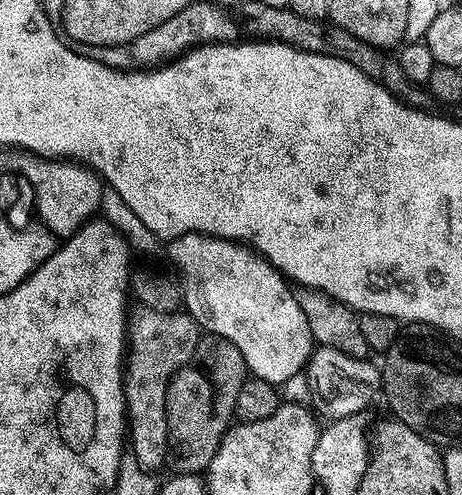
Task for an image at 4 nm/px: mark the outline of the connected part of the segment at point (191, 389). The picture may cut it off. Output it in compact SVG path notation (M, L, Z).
M204 334L200 338L195 356L185 367L180 367L167 387L167 424L169 425L169 463L175 466L178 474L199 475L206 472L208 465L213 461L217 449L221 445L227 428L232 426L235 419L237 393L241 393L241 385L249 378L249 372L241 349L228 339L219 335Z

